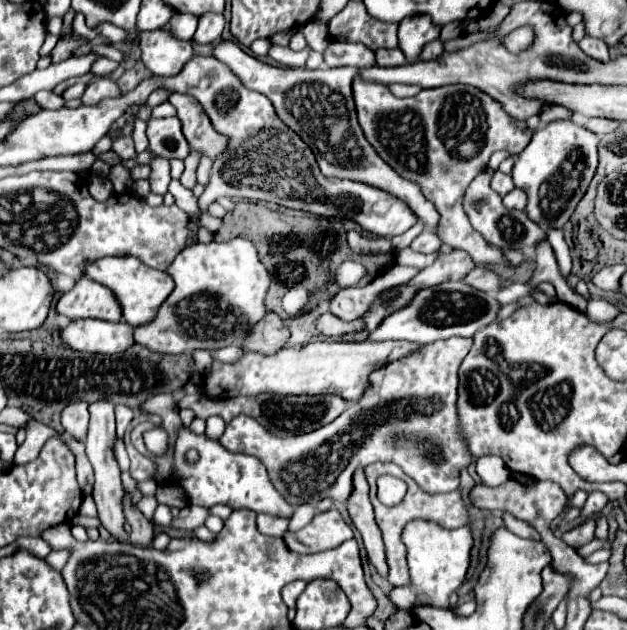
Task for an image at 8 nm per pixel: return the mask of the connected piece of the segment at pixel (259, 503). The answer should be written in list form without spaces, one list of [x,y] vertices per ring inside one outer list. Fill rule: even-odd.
[[[187,427],[179,431],[179,437],[175,441],[175,469],[171,475],[171,483],[177,483],[185,489],[189,503],[213,507],[217,503],[229,505],[231,509],[251,509],[255,513],[269,513],[275,517],[291,519],[293,517],[293,505],[279,495],[279,491],[271,485],[267,471],[259,459],[243,453],[229,453],[219,445],[219,441],[207,439],[205,435],[195,435]],[[189,449],[195,449],[199,453],[199,461],[189,463],[185,459],[185,453]]]

